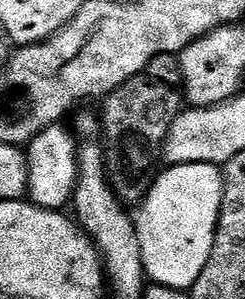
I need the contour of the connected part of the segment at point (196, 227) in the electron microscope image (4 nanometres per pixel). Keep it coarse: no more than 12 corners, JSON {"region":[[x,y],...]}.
{"region":[[168,166],[135,219],[144,272],[201,277],[223,172]]}

